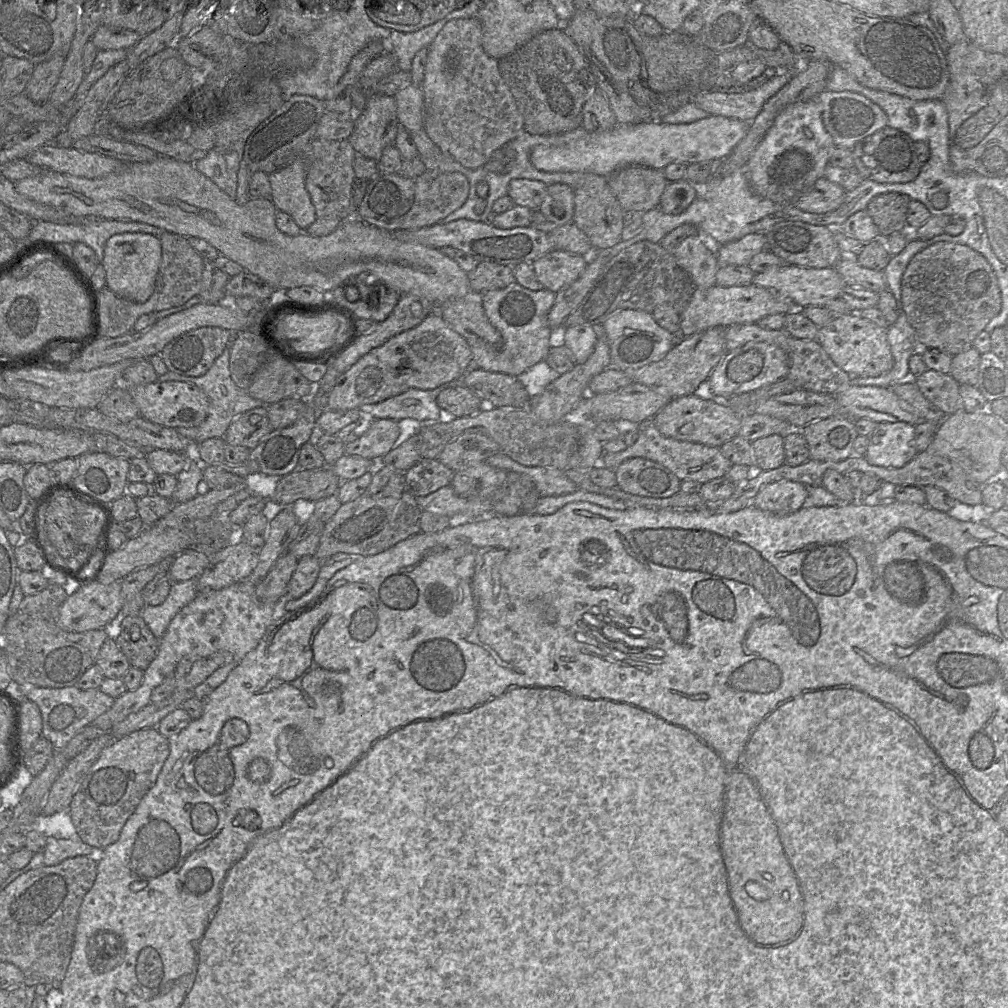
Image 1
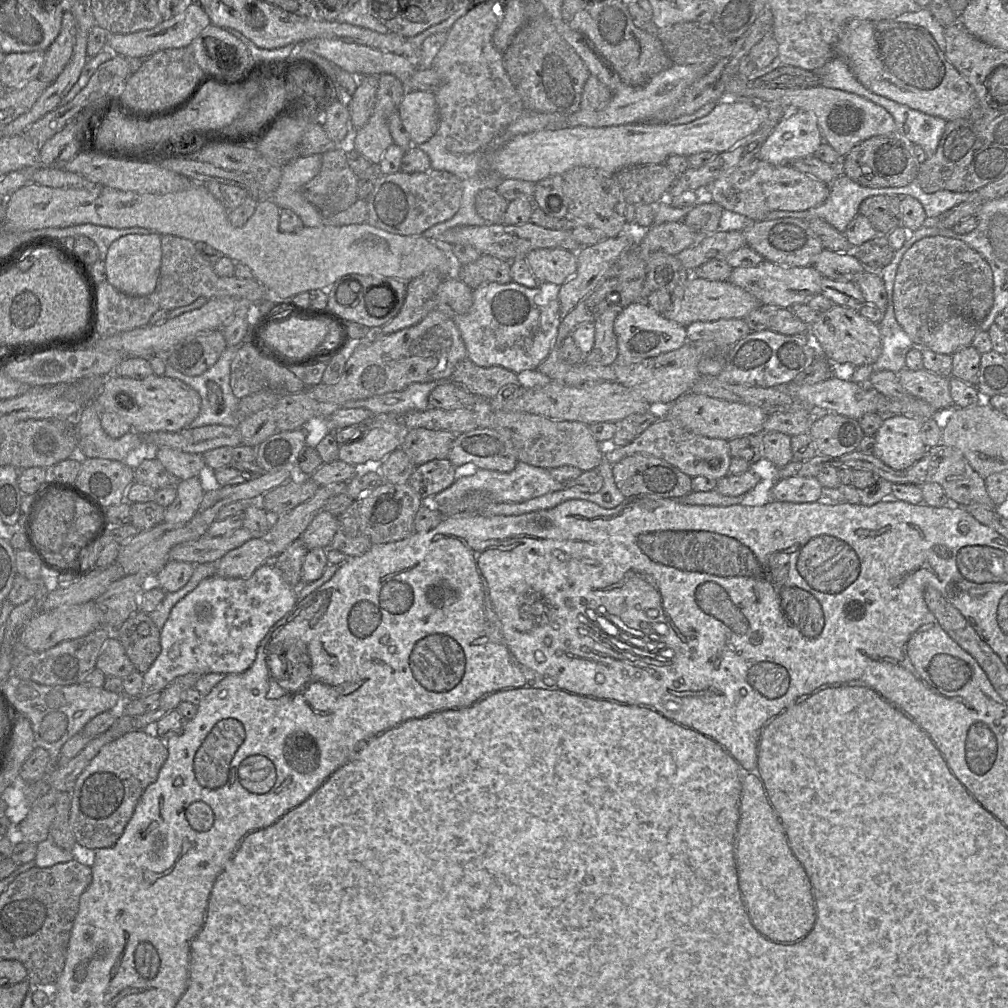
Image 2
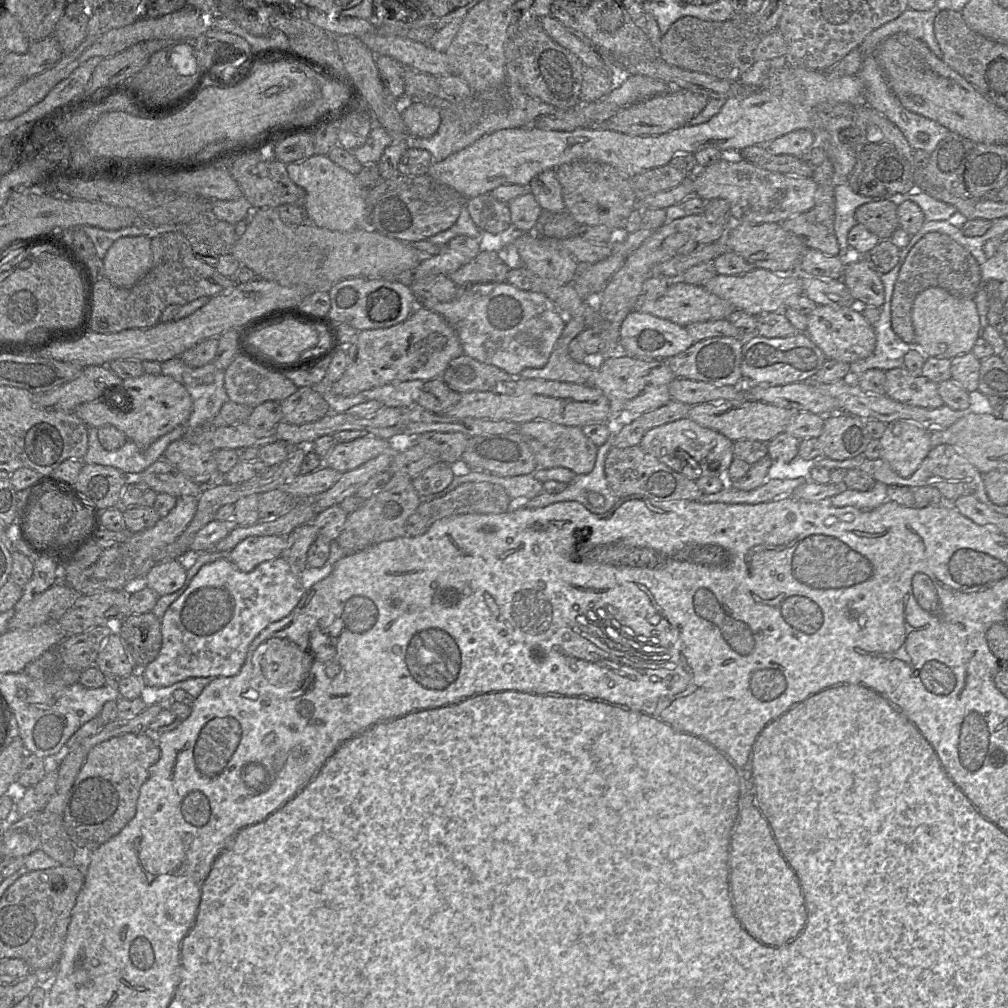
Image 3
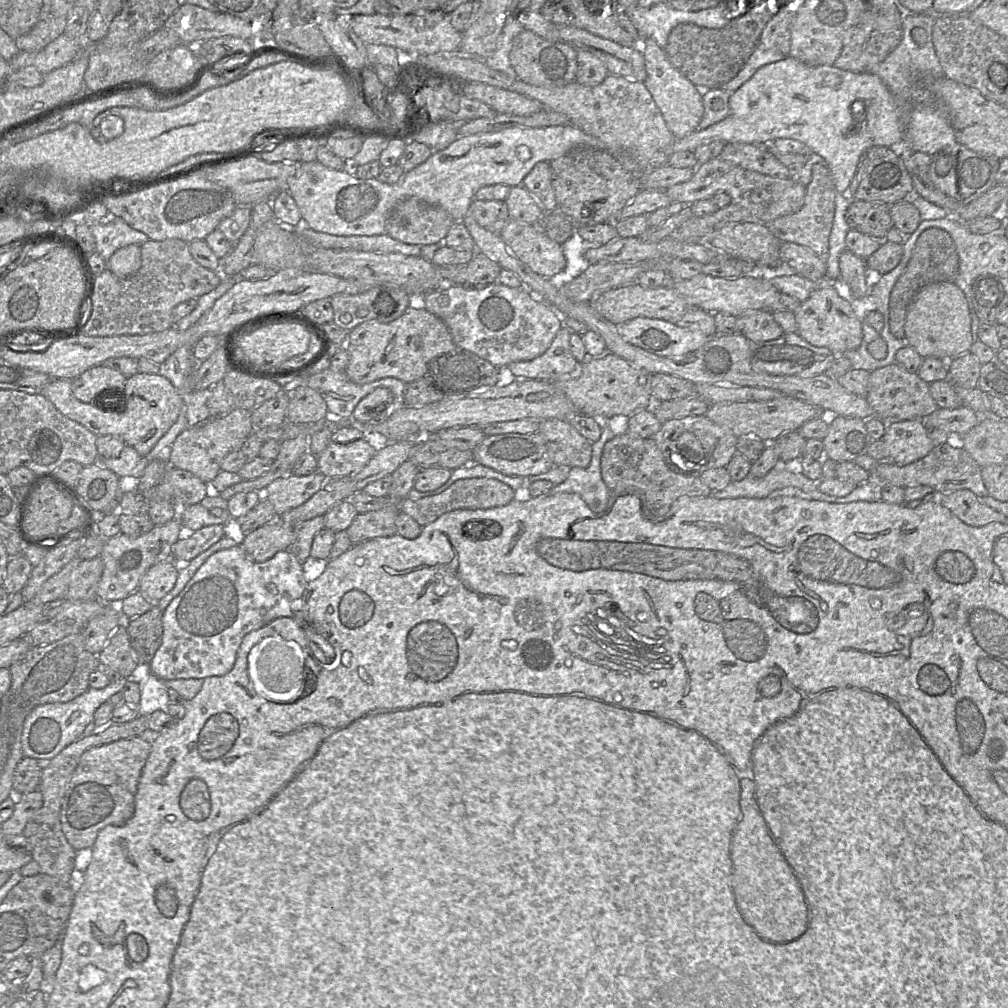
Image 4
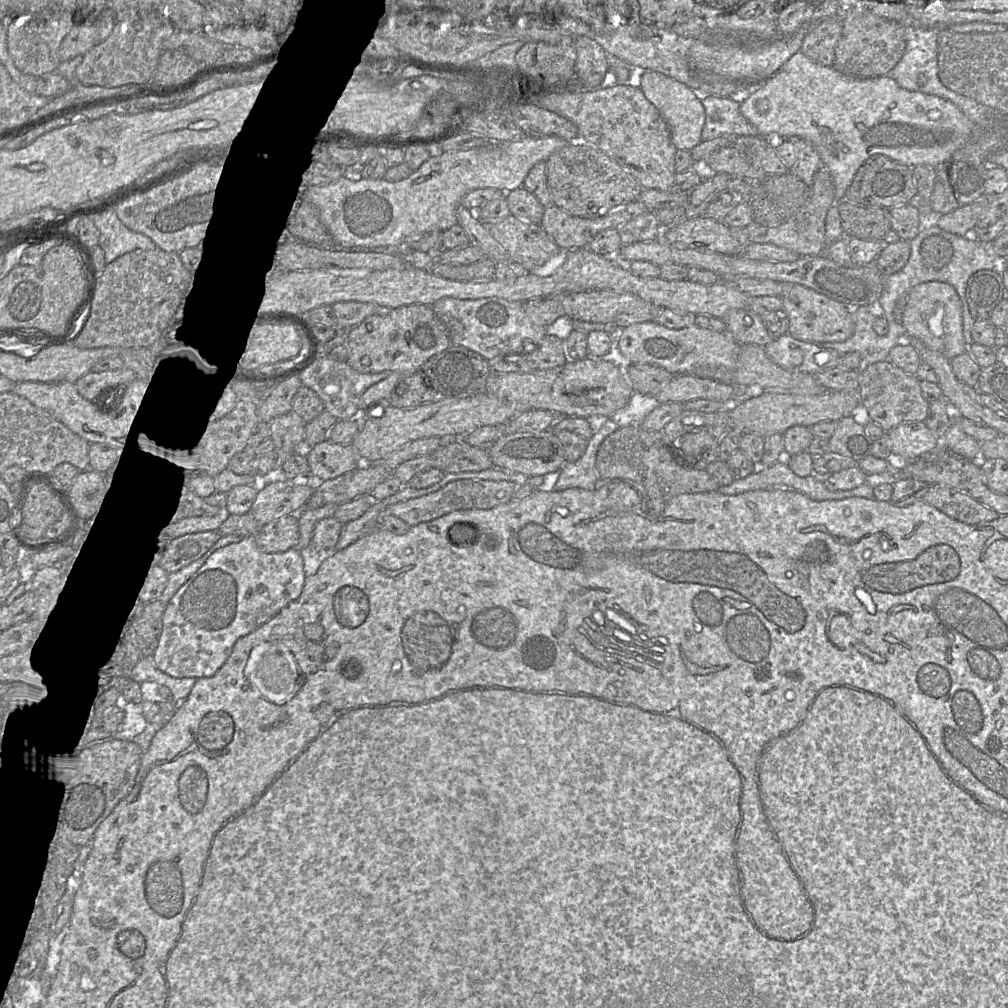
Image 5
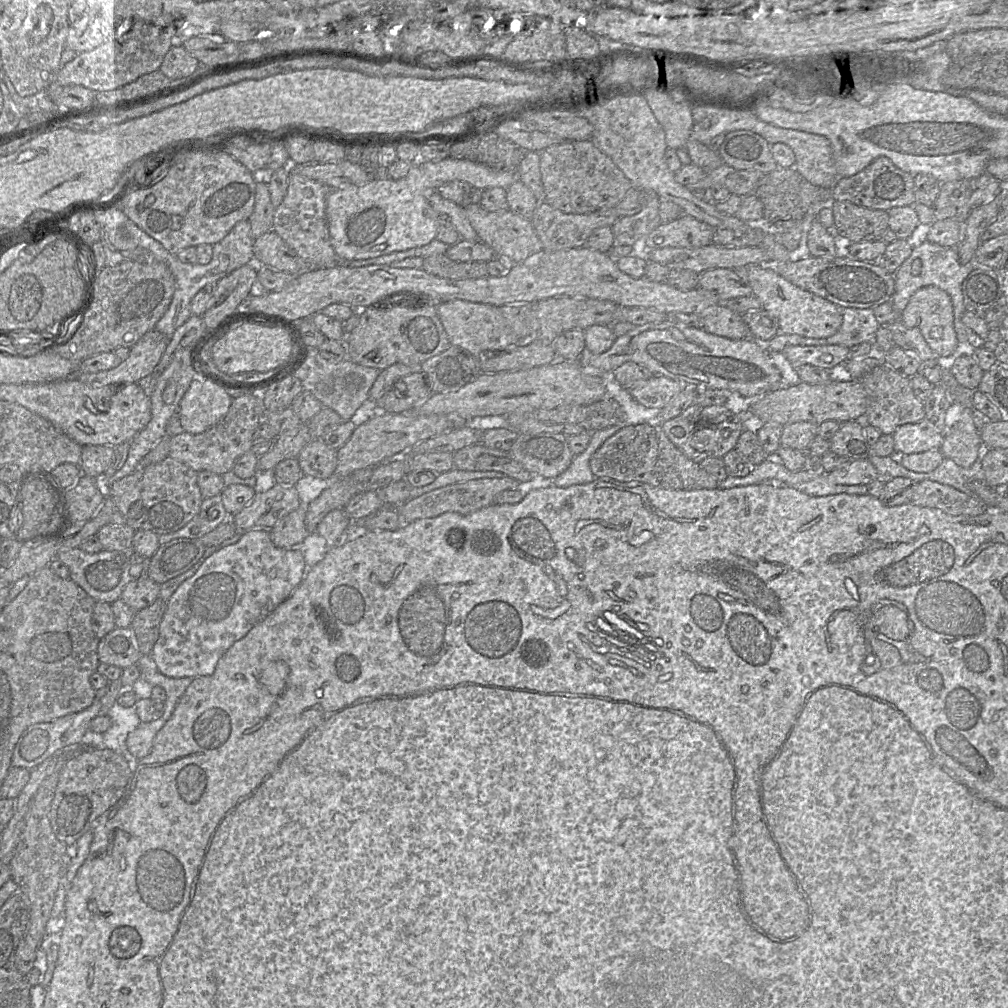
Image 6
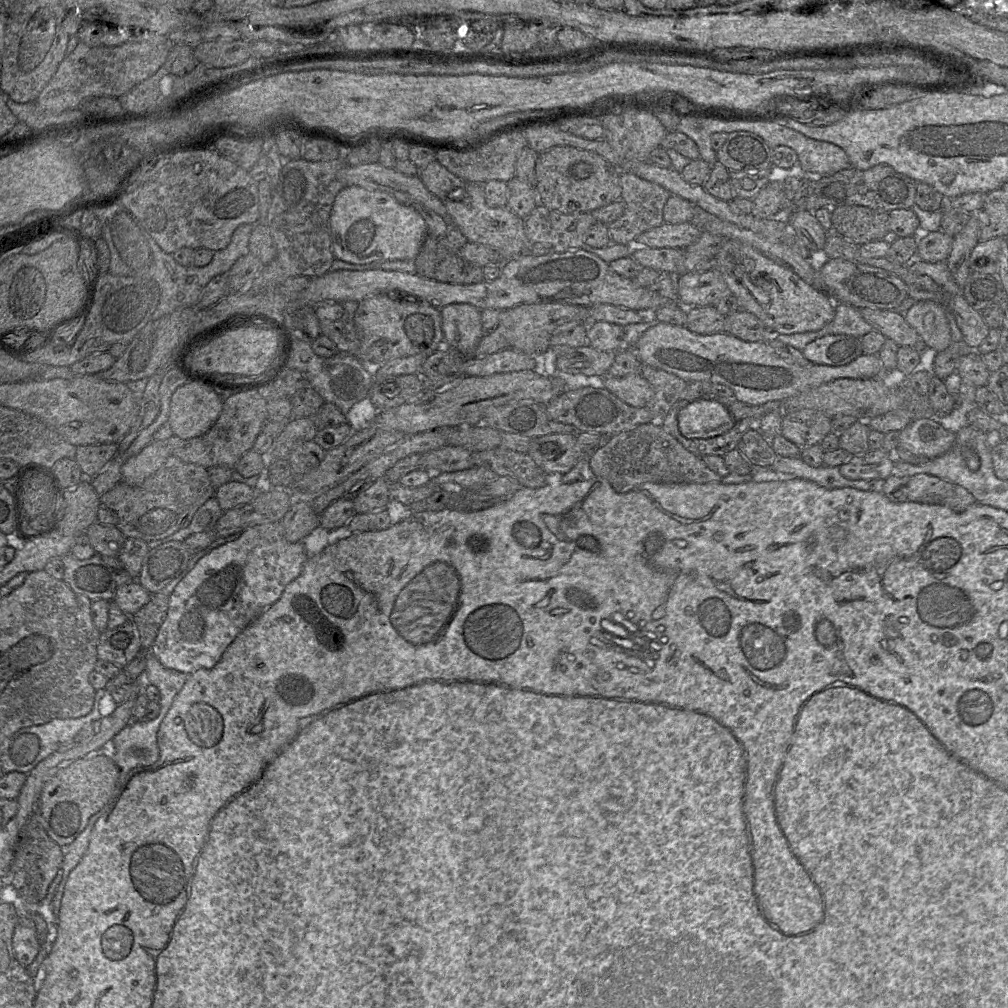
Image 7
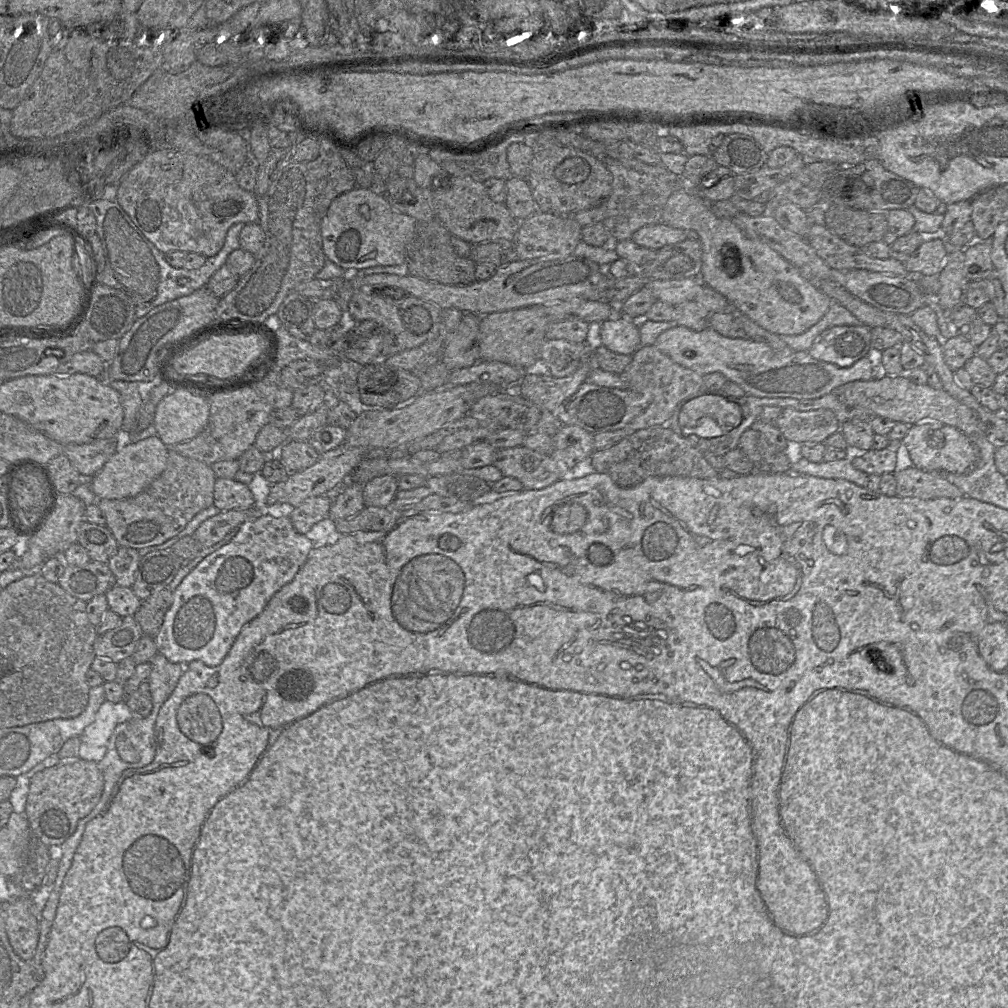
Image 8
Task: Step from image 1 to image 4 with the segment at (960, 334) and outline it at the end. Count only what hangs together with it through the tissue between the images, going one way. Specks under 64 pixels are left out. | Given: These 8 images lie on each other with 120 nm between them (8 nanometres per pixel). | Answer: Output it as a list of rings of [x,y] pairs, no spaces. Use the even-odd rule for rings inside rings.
[[[937,227],[926,229],[918,238],[908,265],[890,295],[890,330],[896,338],[905,338],[905,322],[910,303],[924,286],[936,282],[954,282],[959,272],[959,257],[951,235]]]

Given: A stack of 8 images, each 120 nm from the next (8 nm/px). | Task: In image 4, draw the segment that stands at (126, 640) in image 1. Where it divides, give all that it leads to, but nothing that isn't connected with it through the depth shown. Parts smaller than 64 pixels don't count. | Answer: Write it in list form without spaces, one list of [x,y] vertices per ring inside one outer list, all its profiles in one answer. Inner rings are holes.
[[[152,606],[146,613],[126,621],[132,653],[138,664],[150,664],[162,643],[163,612]]]

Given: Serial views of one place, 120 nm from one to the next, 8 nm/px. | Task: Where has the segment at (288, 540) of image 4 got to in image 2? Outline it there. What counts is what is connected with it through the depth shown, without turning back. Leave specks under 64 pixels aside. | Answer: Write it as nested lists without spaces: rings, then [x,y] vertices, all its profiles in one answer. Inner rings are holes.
[[[267,537],[252,538],[227,552],[217,562],[216,574],[224,578],[249,578],[259,567],[274,559]]]

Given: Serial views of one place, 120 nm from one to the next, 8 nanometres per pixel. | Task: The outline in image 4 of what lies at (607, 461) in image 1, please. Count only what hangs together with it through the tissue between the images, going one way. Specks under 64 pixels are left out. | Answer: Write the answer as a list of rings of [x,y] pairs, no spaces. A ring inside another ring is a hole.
[[[705,415],[669,420],[651,439],[662,452],[670,470],[689,477],[700,477],[708,469],[727,467],[737,452],[738,443],[738,437],[731,430],[719,426]]]

